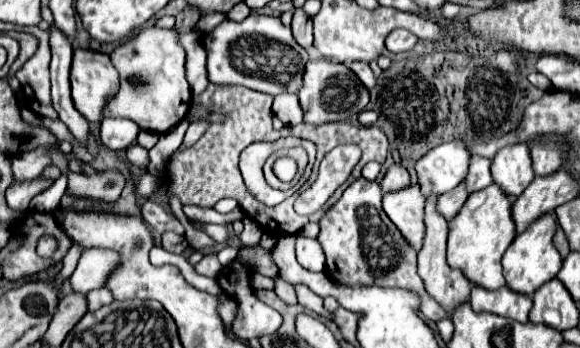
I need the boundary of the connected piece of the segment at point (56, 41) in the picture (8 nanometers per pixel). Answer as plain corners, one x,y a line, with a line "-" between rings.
57,27
49,29
49,45
51,45
51,93
53,93
53,107
59,113
59,119
69,127
69,131
75,135
75,139
81,141
81,145
87,143
87,135
89,135
89,123
87,119
83,119
83,115
79,115
79,111
73,107
71,103
71,87
69,87
69,67
71,67
71,57
73,57
73,47
71,41
67,39
67,35
63,35

